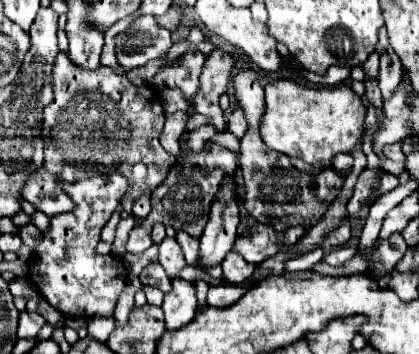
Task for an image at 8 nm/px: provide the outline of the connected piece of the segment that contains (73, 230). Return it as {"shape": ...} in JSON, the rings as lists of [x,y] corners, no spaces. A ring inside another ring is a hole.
{"shape":[[[112,171],[64,185],[64,191],[76,201],[76,209],[50,219],[50,231],[44,233],[34,251],[34,259],[28,263],[28,277],[62,315],[112,317],[118,297],[126,287],[128,271],[120,257],[98,255],[94,249],[101,241],[102,227],[128,191],[128,179],[120,171]]]}

